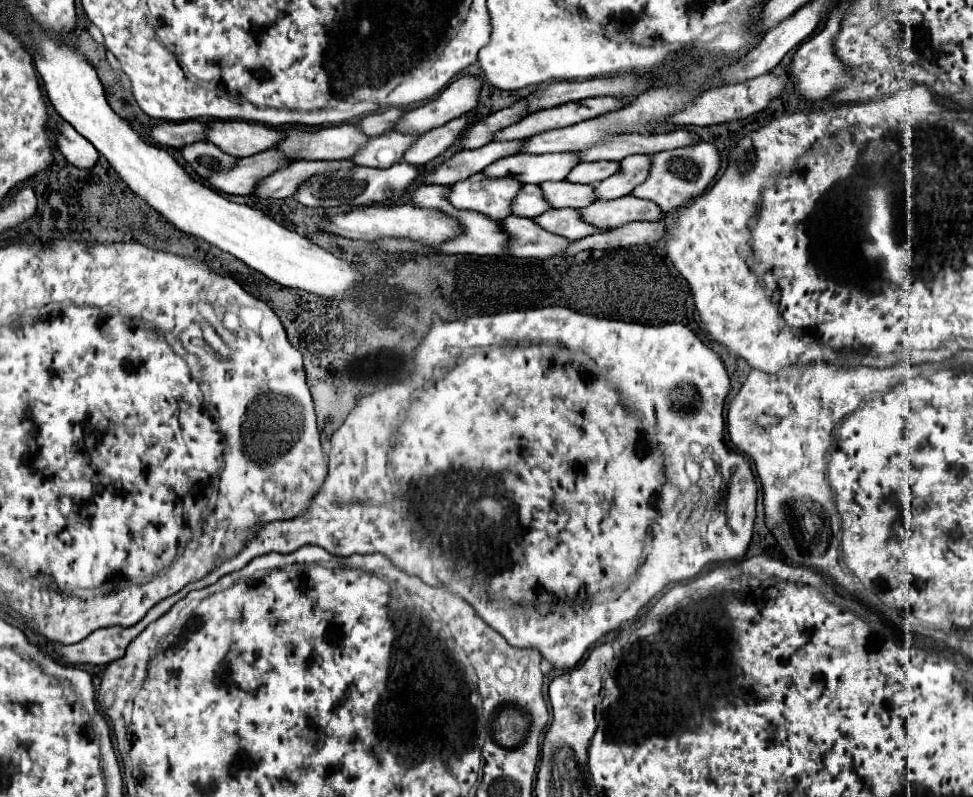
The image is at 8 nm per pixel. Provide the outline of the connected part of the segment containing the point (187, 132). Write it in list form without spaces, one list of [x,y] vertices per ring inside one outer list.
[[[185,121],[185,123],[161,123],[157,127],[153,127],[151,137],[159,143],[159,145],[167,145],[167,147],[185,147],[189,143],[197,143],[197,141],[205,141],[205,131],[207,131],[207,123],[201,121]]]

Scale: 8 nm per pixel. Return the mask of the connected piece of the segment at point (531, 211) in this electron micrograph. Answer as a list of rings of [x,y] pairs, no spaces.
[[[525,185],[513,203],[513,213],[523,215],[523,217],[537,217],[549,209],[553,209],[553,207],[543,197],[543,191],[539,185]]]

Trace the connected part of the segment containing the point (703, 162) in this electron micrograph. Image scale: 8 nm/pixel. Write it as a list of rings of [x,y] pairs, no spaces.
[[[701,141],[691,147],[683,147],[683,149],[661,151],[661,153],[651,155],[651,159],[653,159],[651,175],[647,177],[645,183],[635,187],[633,195],[655,201],[663,211],[675,211],[687,205],[691,199],[699,197],[711,185],[717,171],[721,169],[719,151],[713,143],[707,143],[707,141]]]

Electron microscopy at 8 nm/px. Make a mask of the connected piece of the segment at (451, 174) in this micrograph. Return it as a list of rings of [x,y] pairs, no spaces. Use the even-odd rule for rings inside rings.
[[[491,141],[479,149],[465,149],[453,155],[451,159],[443,161],[433,173],[425,175],[425,183],[439,183],[439,185],[453,185],[461,179],[467,179],[487,165],[495,163],[497,159],[515,155],[521,151],[525,141]]]

